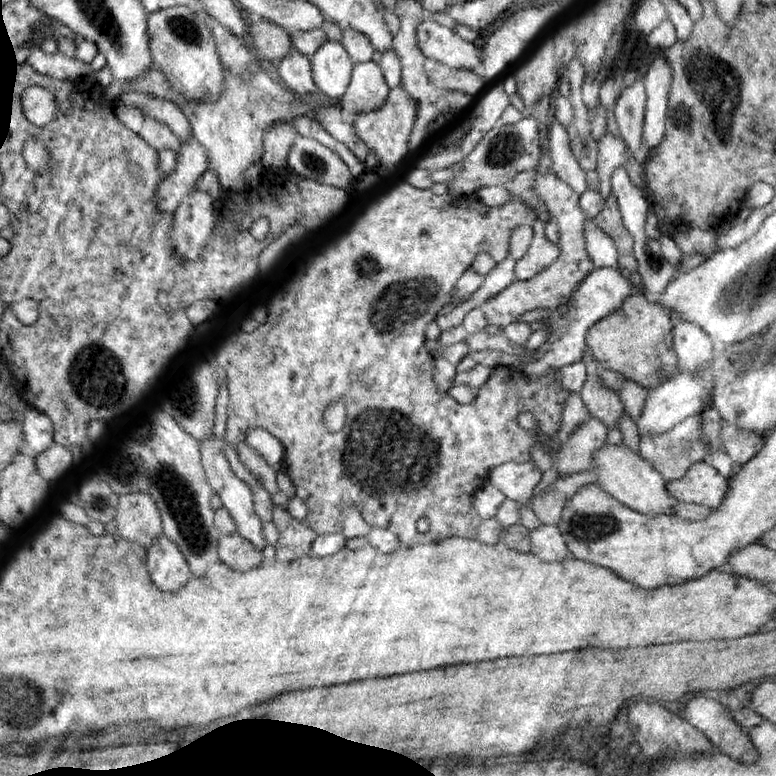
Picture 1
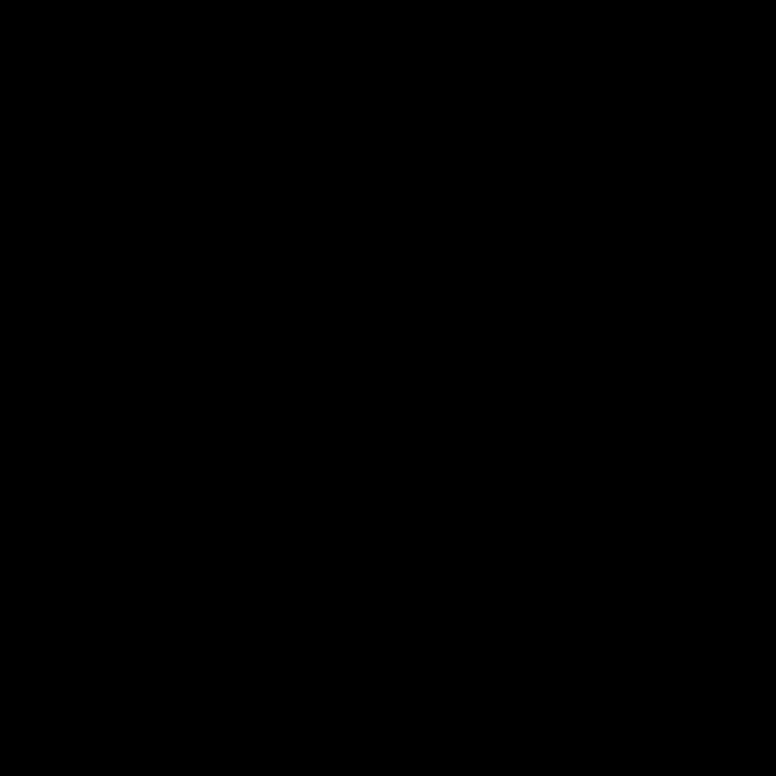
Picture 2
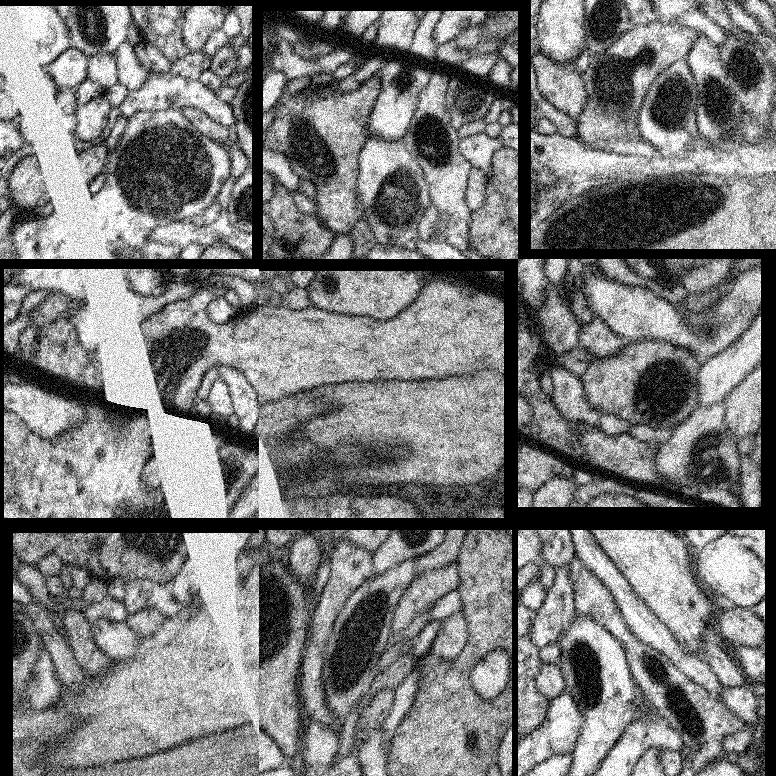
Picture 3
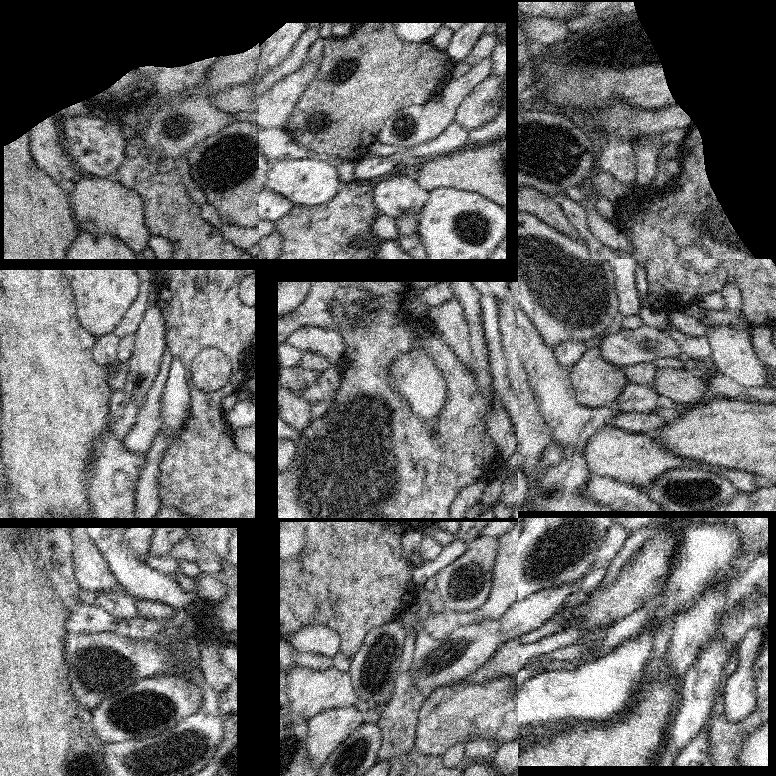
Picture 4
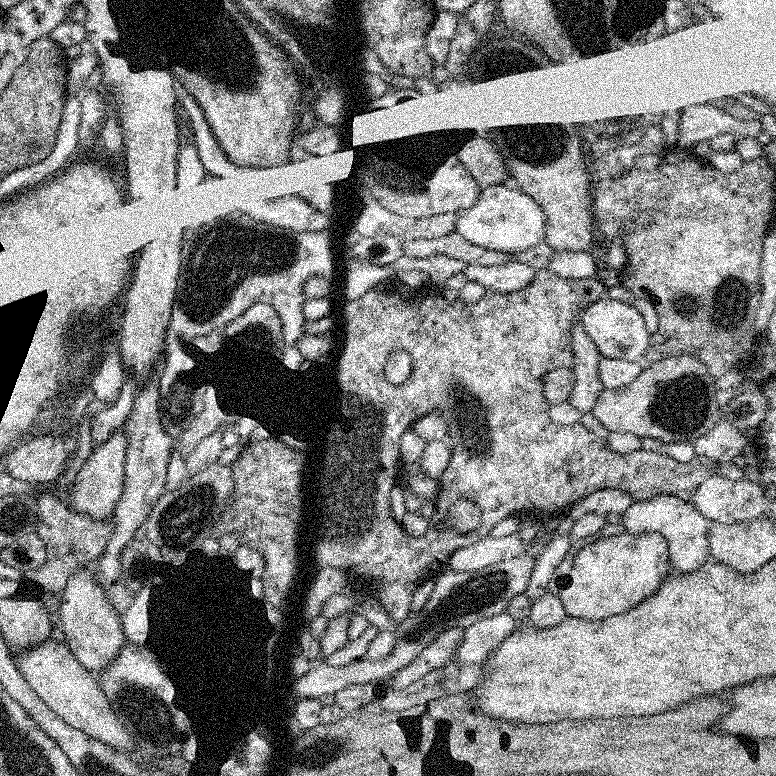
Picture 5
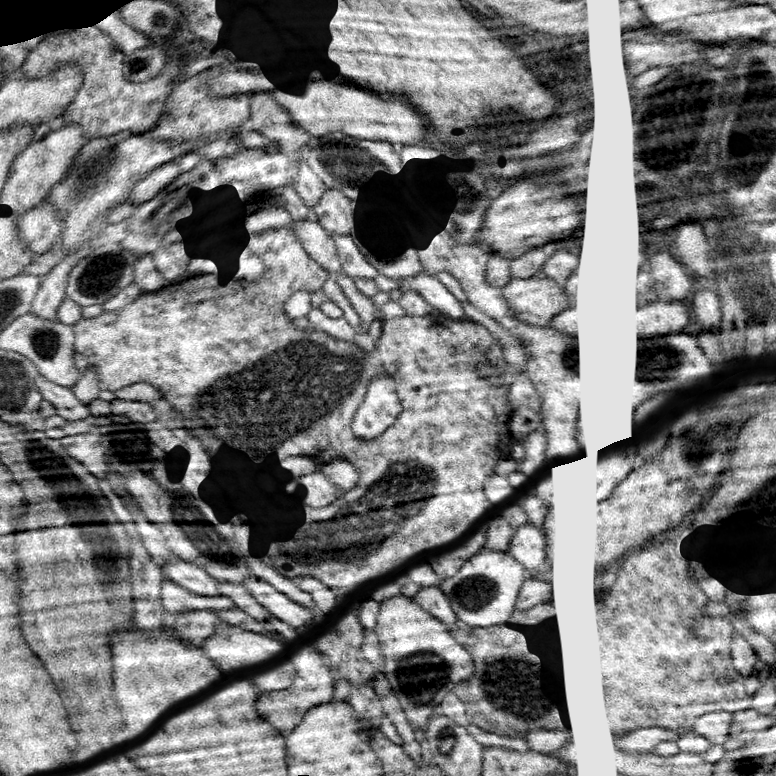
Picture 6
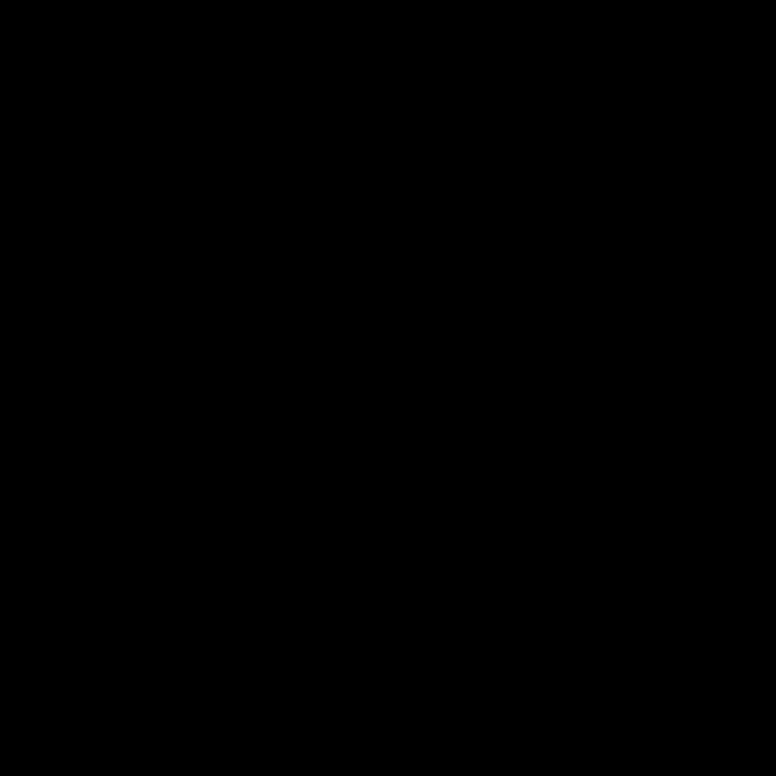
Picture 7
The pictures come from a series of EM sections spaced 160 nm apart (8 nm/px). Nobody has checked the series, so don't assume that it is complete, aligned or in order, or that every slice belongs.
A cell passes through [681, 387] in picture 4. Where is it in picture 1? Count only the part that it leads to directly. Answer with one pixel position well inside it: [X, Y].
[272, 43]

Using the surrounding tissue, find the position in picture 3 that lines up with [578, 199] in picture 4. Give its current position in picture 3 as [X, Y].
[233, 107]

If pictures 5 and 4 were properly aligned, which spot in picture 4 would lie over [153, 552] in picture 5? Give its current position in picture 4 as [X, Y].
[360, 726]

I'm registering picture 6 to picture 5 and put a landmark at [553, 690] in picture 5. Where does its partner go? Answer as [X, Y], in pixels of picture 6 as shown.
[130, 637]

